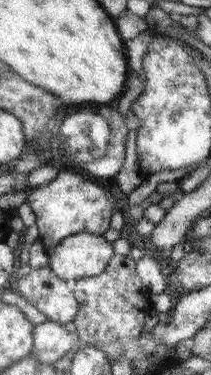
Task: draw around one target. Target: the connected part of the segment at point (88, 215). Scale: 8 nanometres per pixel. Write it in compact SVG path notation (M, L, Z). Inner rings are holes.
M66 168L60 170L51 182L31 189L26 198L37 217L38 240L52 246L81 232L103 235L110 228L111 214L116 210L111 189L105 191L97 182L86 180L82 175L73 174L73 171Z

